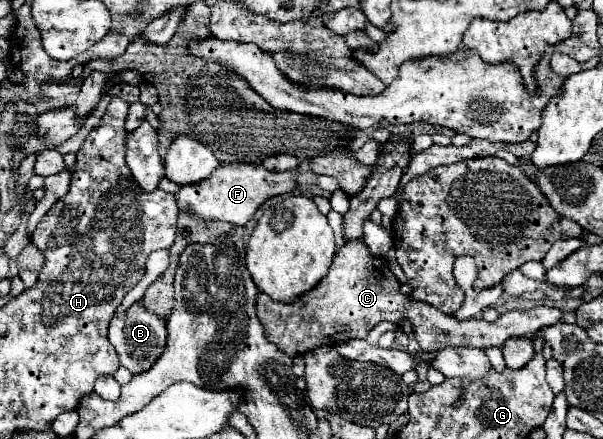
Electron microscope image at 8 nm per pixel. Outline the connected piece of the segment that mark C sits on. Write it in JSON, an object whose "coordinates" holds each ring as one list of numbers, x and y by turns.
{"coordinates":[[362,239,346,241,346,245,336,251,324,281,320,281,314,291,306,293,302,301,296,301,294,305,282,305,260,293,256,309,258,319,264,325,266,339,278,345,278,349,288,353,290,357,302,355,322,345,334,347,342,341,366,339,368,331,380,321,410,321,420,347,426,351,438,351,445,347,502,347,506,339,514,335,532,337,538,329,554,325,554,321,558,323,562,317,560,309,540,305,528,311,506,311,494,323,488,323,484,319,458,321,454,315,446,315,432,305,412,301,410,295,404,295,400,291,400,281,388,269,386,259,372,255]]}

